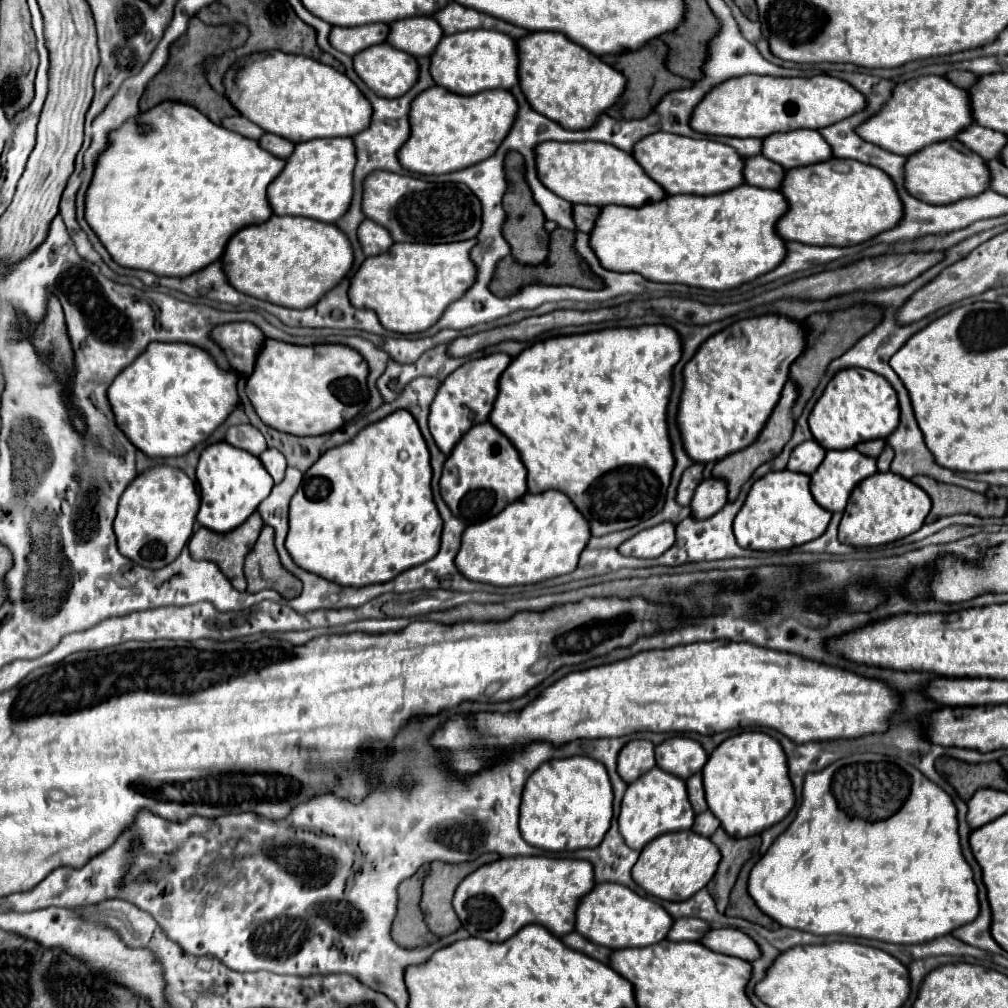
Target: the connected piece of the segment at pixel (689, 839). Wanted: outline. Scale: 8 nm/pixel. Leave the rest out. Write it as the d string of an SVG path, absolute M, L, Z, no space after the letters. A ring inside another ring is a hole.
M695 831L665 833L643 847L633 867L633 881L657 899L685 901L709 883L709 879L717 871L717 863L719 849L711 843L711 839L697 835Z

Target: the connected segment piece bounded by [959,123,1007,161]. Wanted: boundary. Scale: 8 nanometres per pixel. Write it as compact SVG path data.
M973 123L973 127L969 127L969 131L965 131L965 135L961 135L959 141L987 161L987 159L999 159L999 153L1007 143L1007 135Z

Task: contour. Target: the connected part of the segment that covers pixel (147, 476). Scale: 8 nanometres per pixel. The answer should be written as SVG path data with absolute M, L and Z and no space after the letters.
M157 465L157 467L145 469L129 483L129 487L119 499L119 511L115 517L115 535L117 535L119 553L129 557L137 565L143 565L149 569L165 567L165 563L171 563L177 559L183 545L191 537L197 511L199 511L199 495L195 493L195 483L181 469L169 467L169 465Z

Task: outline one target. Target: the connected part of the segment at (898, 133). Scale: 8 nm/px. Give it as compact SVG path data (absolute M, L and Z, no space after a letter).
M921 75L897 83L893 95L889 97L889 103L885 103L885 107L881 107L881 111L877 111L873 119L861 123L857 127L857 135L887 151L909 157L931 143L953 139L971 123L973 115L965 89L955 87L951 81L939 75Z

